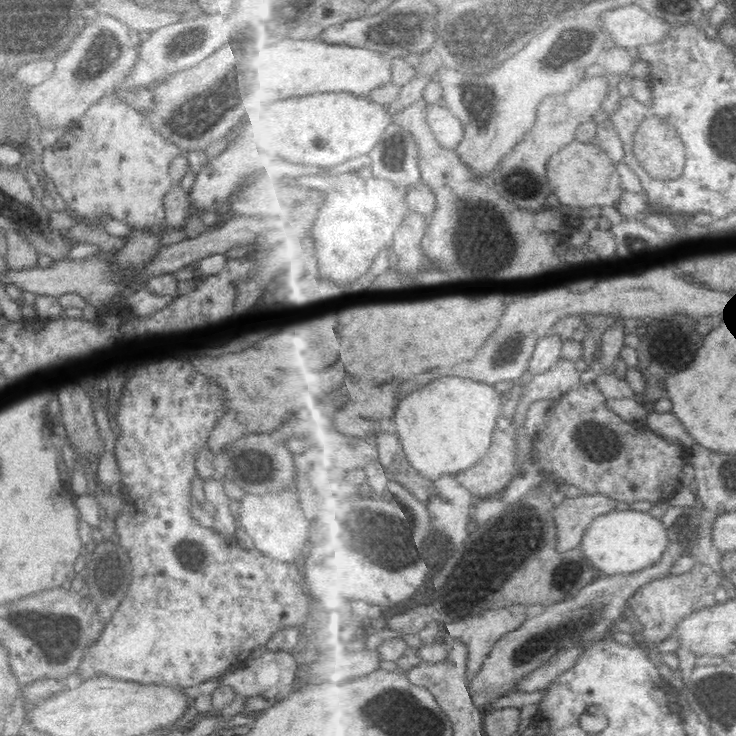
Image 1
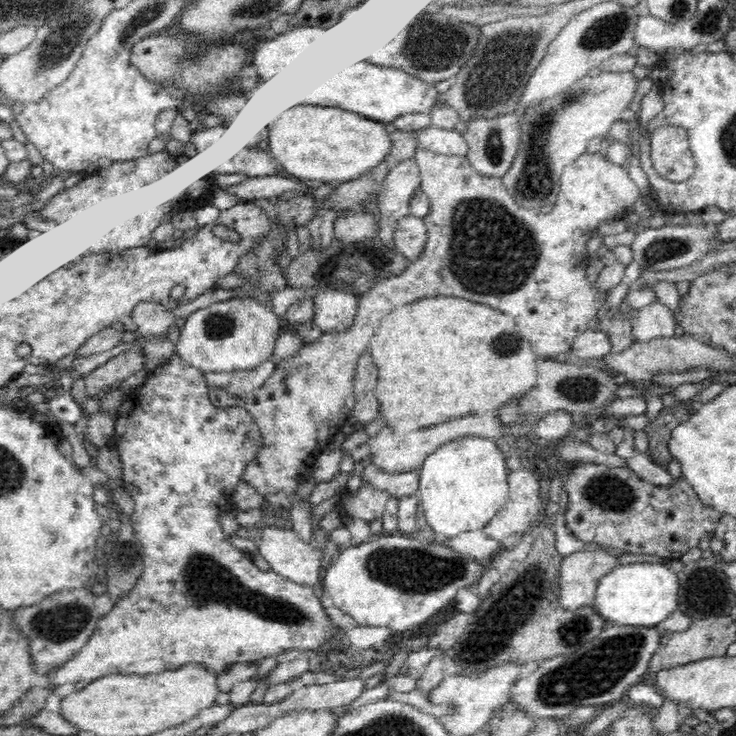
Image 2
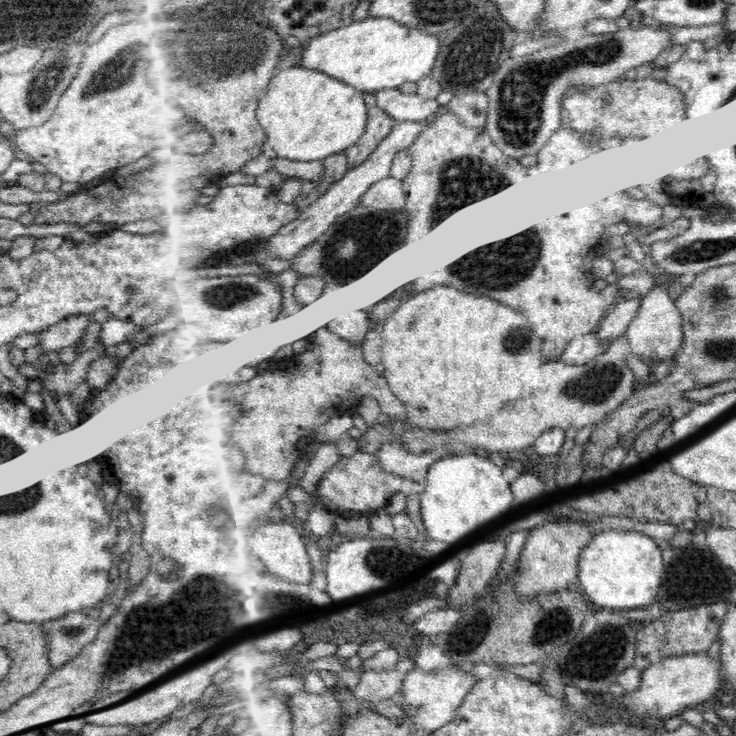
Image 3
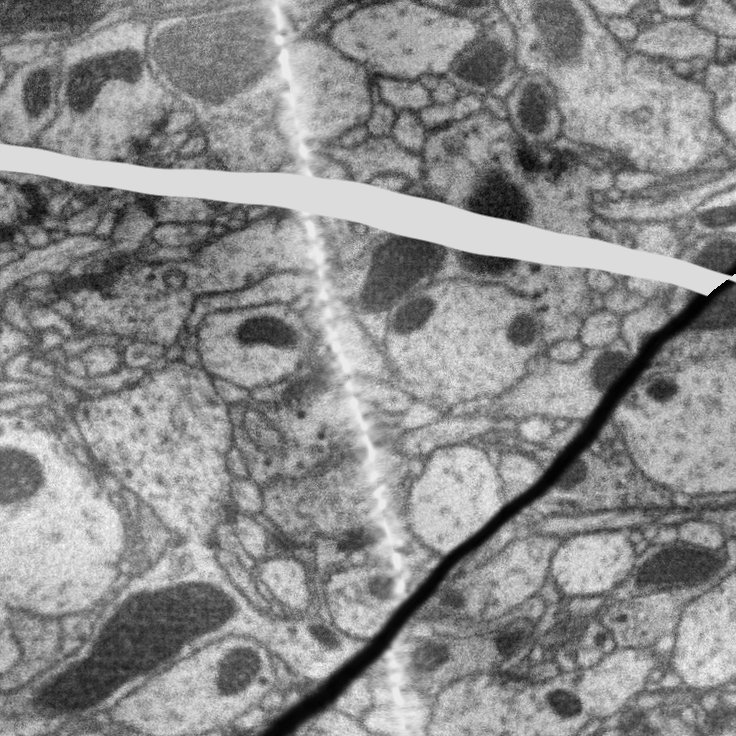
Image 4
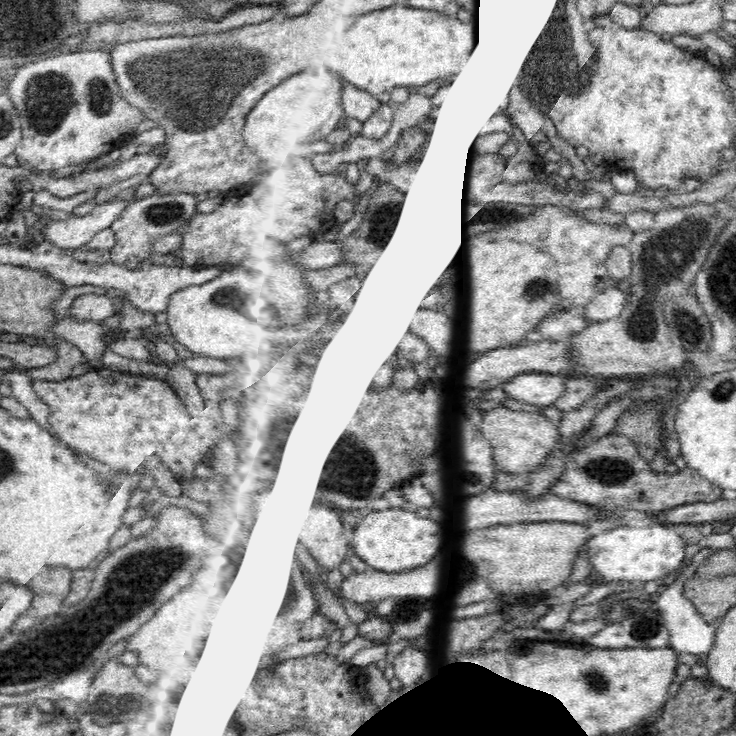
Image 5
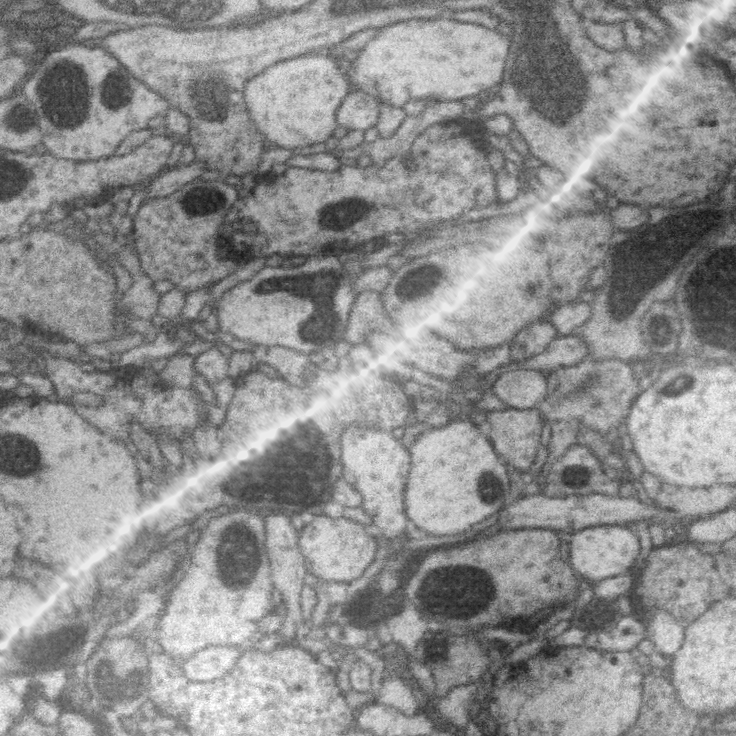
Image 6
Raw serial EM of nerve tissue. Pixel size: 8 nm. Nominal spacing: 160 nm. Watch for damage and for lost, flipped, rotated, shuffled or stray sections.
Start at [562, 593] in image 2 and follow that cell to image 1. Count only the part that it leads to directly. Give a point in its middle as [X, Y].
[572, 518]

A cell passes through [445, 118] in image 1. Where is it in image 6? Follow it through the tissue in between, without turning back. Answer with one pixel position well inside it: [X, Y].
[360, 111]

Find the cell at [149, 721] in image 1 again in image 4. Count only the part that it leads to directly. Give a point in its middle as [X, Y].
[201, 695]

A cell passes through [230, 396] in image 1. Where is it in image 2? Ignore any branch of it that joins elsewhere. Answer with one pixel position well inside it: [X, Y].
[484, 248]

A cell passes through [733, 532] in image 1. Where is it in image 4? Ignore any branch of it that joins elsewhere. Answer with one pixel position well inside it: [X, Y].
[704, 535]

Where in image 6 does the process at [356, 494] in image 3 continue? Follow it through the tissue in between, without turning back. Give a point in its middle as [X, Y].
[282, 451]

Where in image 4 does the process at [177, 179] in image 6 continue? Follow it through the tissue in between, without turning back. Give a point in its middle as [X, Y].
[57, 257]

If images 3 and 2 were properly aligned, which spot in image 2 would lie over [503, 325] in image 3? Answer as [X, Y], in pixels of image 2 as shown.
[502, 323]

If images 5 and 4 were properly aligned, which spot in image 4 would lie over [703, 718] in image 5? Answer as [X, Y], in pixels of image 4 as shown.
[657, 725]

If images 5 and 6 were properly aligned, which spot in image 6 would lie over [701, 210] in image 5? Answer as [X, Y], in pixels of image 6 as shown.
[684, 217]

